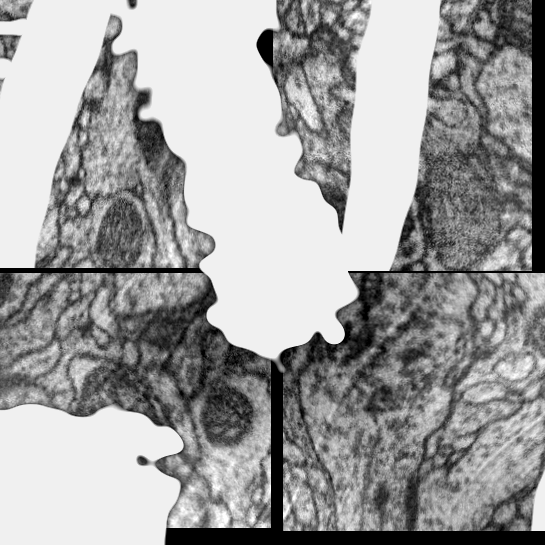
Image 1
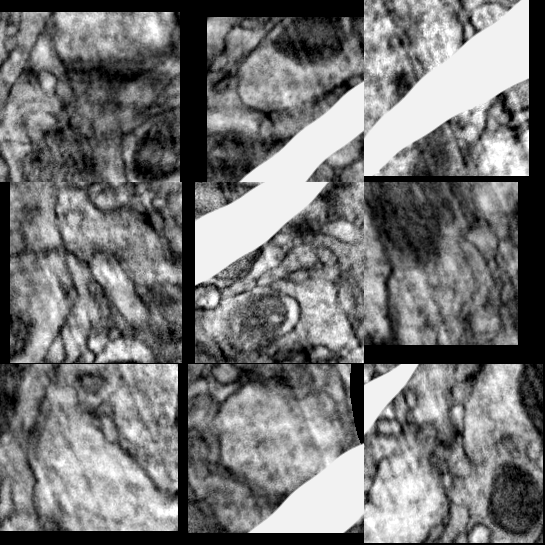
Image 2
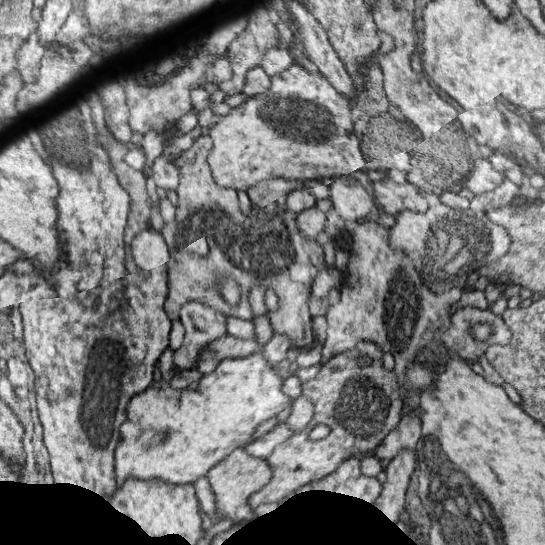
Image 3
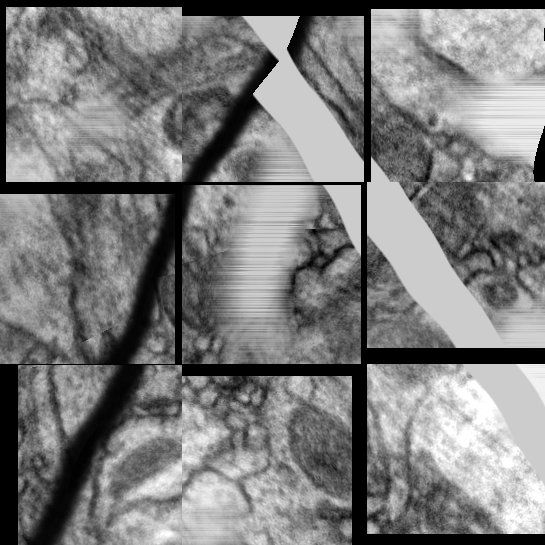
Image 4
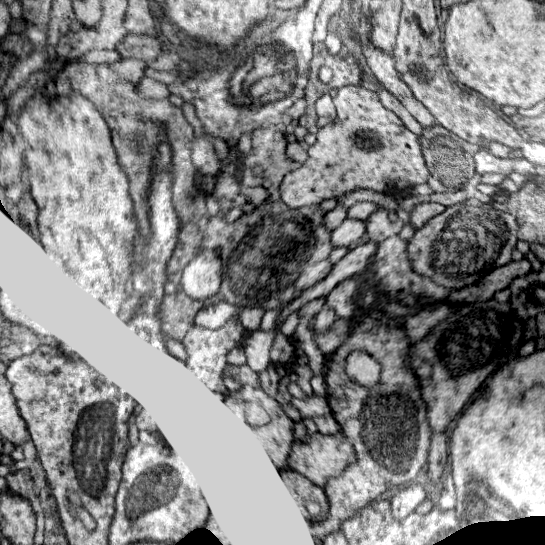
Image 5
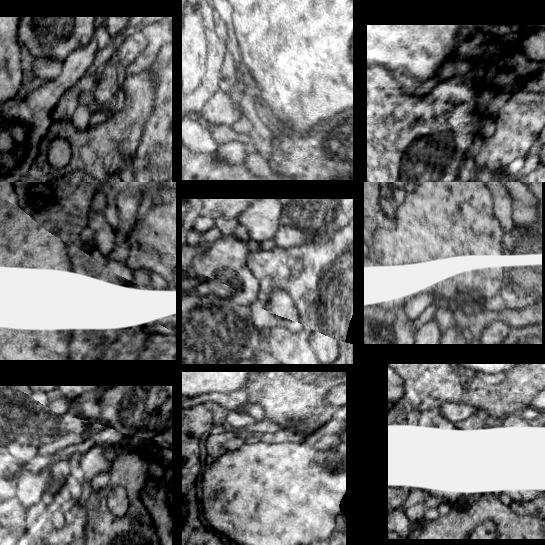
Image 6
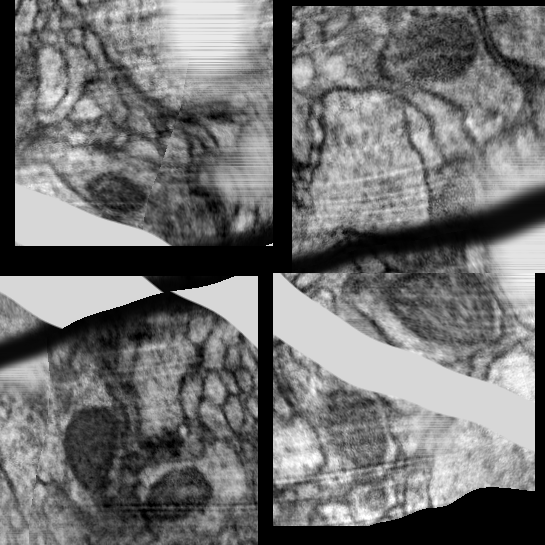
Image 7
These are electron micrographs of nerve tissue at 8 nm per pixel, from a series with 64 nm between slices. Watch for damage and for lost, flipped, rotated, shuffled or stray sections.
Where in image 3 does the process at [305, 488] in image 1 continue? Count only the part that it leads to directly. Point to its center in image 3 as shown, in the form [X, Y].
[6, 435]

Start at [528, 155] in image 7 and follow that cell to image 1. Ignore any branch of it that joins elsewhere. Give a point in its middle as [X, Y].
[520, 236]

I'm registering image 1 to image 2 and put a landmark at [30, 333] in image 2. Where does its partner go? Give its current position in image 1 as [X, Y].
[255, 417]

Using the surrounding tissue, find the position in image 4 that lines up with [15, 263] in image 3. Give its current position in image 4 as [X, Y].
[34, 350]

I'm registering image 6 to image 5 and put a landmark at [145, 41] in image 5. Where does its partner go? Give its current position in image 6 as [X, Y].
[234, 102]

